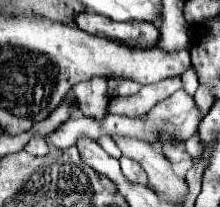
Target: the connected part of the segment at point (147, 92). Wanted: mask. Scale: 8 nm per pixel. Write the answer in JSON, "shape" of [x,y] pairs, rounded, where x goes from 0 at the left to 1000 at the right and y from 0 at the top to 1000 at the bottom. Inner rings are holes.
{"shape":[[[768,377],[714,406],[650,415],[614,464],[595,473],[541,473],[495,493],[495,541],[505,551],[577,551],[577,560],[650,560],[668,551],[723,483],[777,464],[823,425],[814,377]]]}

